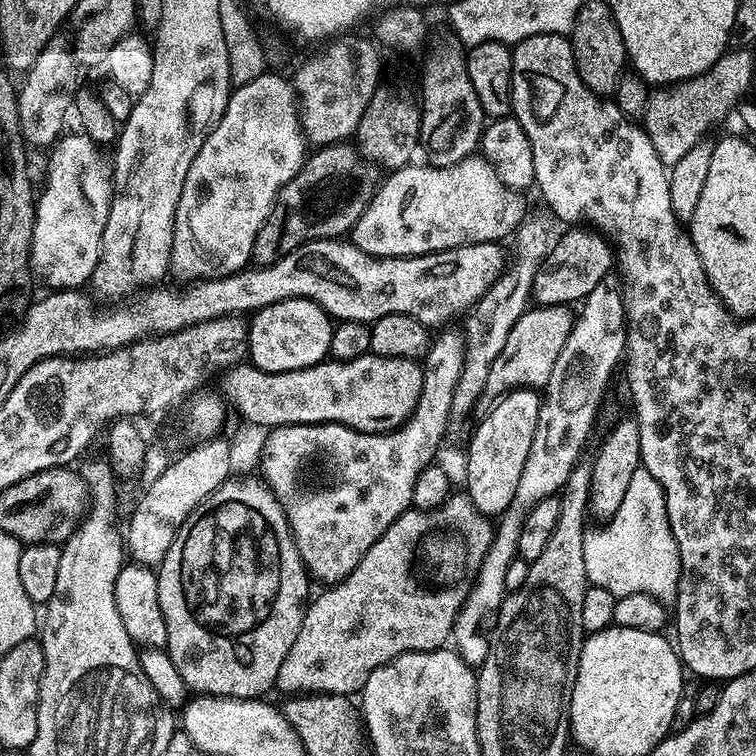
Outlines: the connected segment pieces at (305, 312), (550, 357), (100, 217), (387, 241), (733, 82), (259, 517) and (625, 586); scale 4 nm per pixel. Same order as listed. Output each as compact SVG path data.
M295 296L260 308L248 324L247 359L263 372L302 370L319 364L329 355L328 347L334 327L333 317L312 300Z
M566 304L529 307L522 318L514 322L514 330L510 330L510 335L506 337L506 346L502 346L502 354L494 358L494 366L490 368L486 386L480 395L479 407L484 410L491 408L496 401L508 395L510 390L543 389L550 382L554 362L558 362L558 354L562 354L562 346L566 346L566 338L570 338L570 330L575 321L573 309Z
M61 135L51 145L52 157L48 160L48 177L44 189L39 189L36 202L36 221L32 231L32 270L49 284L52 290L76 290L87 285L98 266L102 234L106 230L106 218L112 205L112 165L104 157L101 145L86 135Z
M473 154L467 156L465 160L454 162L450 166L436 167L435 164L427 162L409 163L403 168L397 168L382 183L377 187L372 194L372 200L366 206L364 213L358 218L358 222L352 228L350 233L351 243L357 244L361 250L371 256L425 256L431 252L441 252L442 250L450 250L451 248L461 248L467 244L495 244L497 242L504 242L504 239L511 237L519 228L520 223L526 219L526 211L524 212L524 196L523 191L511 188L504 184L502 178L498 178L498 174L494 166L488 160L485 160L483 155Z
M740 46L733 50L725 51L723 56L714 62L701 76L691 76L688 80L679 84L660 86L648 97L648 105L642 117L642 127L647 132L650 142L654 142L654 150L658 150L658 158L666 166L674 165L692 146L703 139L708 127L724 120L728 111L735 109L745 99L744 91L752 84L752 56L747 47Z
M233 475L225 480L218 490L214 490L198 507L182 522L174 542L170 542L170 550L166 550L166 558L158 565L156 572L158 582L158 606L162 606L162 618L166 618L167 654L178 666L178 674L186 682L186 686L196 694L205 696L229 696L235 700L251 700L263 697L280 679L282 662L286 654L290 654L290 646L294 646L294 638L298 638L300 627L304 621L306 605L309 603L308 584L310 577L304 566L304 559L296 548L296 539L288 525L286 514L278 502L278 498L268 489L263 479L252 476Z
M644 467L630 478L626 498L601 532L589 531L584 537L584 557L589 585L610 590L616 597L626 594L650 594L661 602L676 599L680 581L678 542L670 530L666 498L662 486Z

